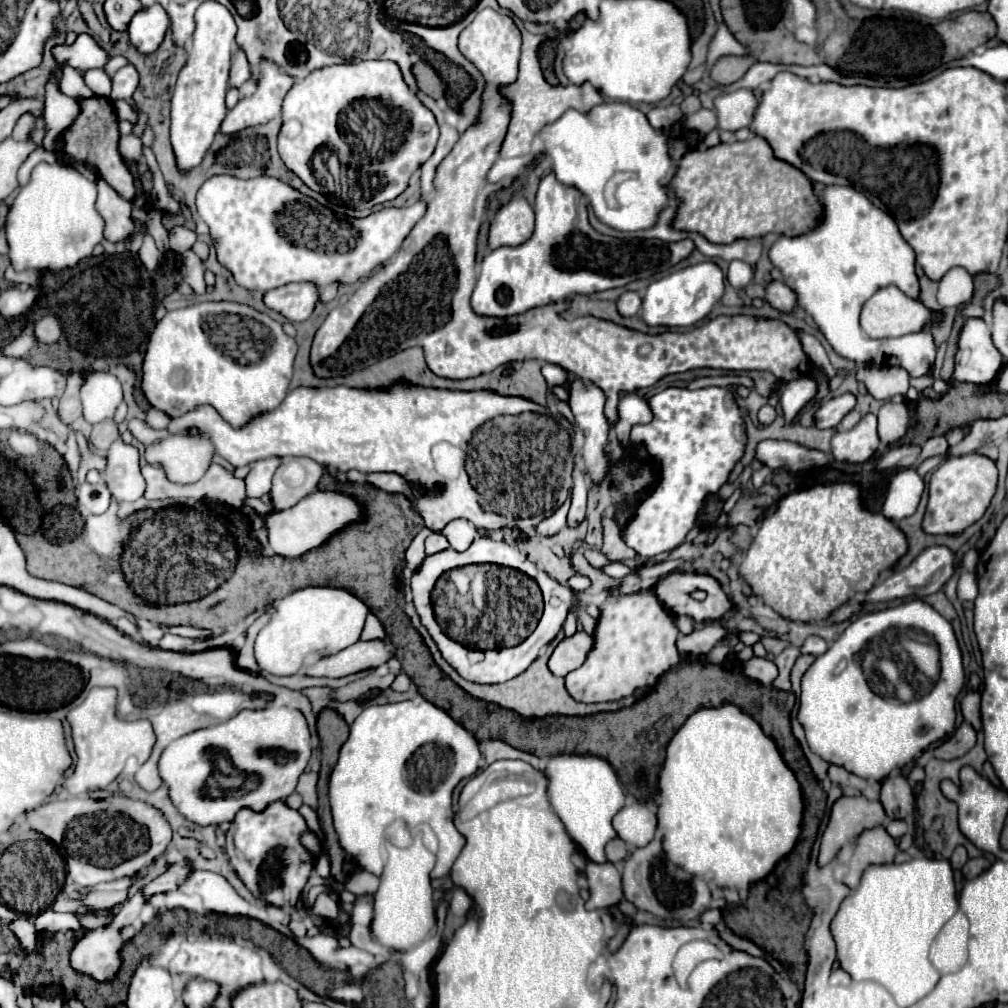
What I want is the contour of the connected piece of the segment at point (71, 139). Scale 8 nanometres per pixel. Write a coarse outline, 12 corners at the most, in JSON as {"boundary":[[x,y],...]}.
{"boundary":[[104,97],[82,99],[64,133],[66,157],[94,165],[130,201],[118,117]]}

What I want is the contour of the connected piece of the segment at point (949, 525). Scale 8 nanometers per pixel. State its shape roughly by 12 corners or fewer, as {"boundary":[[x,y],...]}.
{"boundary":[[984,455],[944,461],[922,531],[960,535],[986,513],[998,469]]}

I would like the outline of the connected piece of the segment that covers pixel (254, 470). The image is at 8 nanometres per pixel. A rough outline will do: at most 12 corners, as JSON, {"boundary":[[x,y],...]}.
{"boundary":[[278,457],[256,461],[246,477],[248,497],[270,493]]}

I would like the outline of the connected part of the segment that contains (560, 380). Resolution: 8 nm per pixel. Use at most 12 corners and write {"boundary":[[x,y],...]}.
{"boundary":[[552,363],[542,365],[548,385],[564,385],[574,381],[566,369]]}

